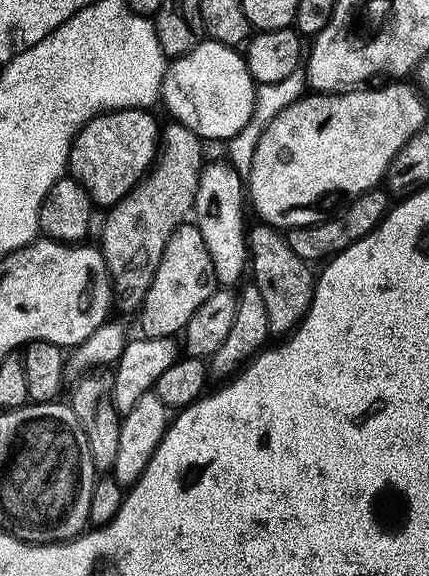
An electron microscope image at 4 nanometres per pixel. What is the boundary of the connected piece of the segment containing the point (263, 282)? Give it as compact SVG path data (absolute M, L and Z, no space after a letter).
M259 224L249 234L249 270L255 278L253 284L261 292L265 300L265 308L269 308L269 324L272 335L290 336L305 320L309 308L315 299L316 271L301 256L295 255L289 248L286 237L270 224Z

